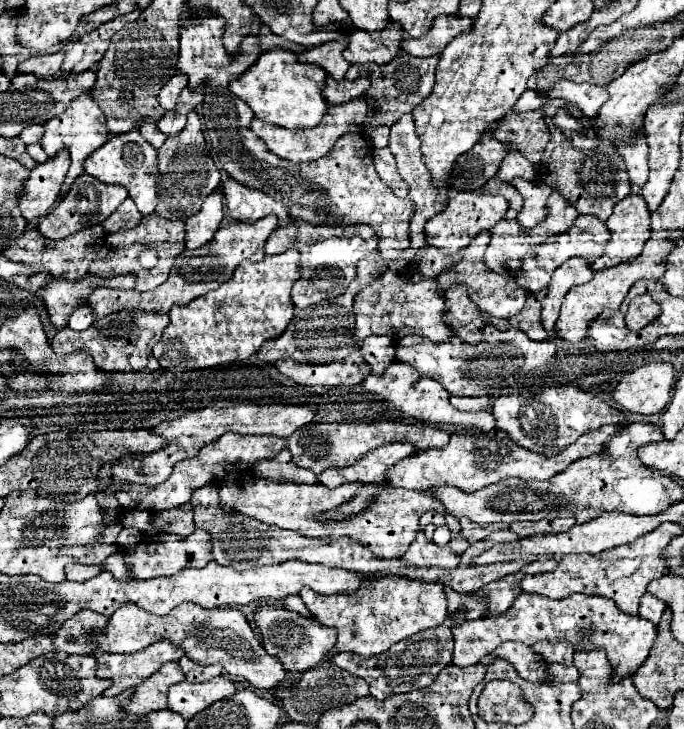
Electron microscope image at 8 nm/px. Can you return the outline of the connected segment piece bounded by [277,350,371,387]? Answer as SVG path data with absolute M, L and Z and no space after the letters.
M359 350L343 360L325 365L297 363L293 359L277 361L277 371L299 385L327 385L327 387L355 385L361 383L371 373Z

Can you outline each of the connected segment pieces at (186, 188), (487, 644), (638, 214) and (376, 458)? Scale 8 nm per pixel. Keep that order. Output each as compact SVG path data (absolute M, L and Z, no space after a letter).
M197 111L187 115L187 125L177 137L167 137L167 141L157 149L159 157L159 181L157 181L157 197L159 203L155 213L165 219L187 219L201 209L201 203L209 193L213 193L221 183L221 173L215 167L209 149L203 137L203 125Z
M521 593L513 601L513 605L499 617L471 619L459 627L453 627L451 631L455 639L453 663L459 667L469 667L479 663L485 655L493 653L493 649L497 649L505 641L521 641L528 646L532 646L537 641L551 641L551 643L569 641L569 645L575 651L605 649L611 669L619 679L633 675L645 663L657 635L657 627L651 621L621 613L615 601L605 597L569 595L565 599L549 599L529 593Z
M637 193L619 201L607 219L611 239L605 245L605 253L591 267L599 271L641 255L645 241L651 237L649 215L645 199Z
M393 443L393 445L383 445L373 451L369 451L361 461L349 467L341 469L329 469L319 475L319 481L325 483L329 489L351 483L351 481L367 481L367 483L377 483L385 481L385 471L393 467L397 461L413 455L413 447L409 443Z

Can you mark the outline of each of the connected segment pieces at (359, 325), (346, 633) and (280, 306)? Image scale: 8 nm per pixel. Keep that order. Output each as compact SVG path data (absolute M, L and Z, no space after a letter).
M385 271L379 281L363 287L355 295L355 339L363 341L369 335L387 335L387 337L405 337L419 335L431 341L447 341L457 335L449 325L445 325L445 295L437 293L437 281L419 281L405 283L401 275Z
M385 575L375 583L365 583L355 595L335 593L325 597L311 589L301 589L299 595L313 617L317 617L327 627L337 627L339 637L335 649L353 651L361 657L383 653L391 645L411 637L421 629L441 625L447 617L443 585L437 585L437 581L413 581L403 575Z
M287 249L279 255L267 255L259 263L243 261L233 277L213 293L197 297L189 305L175 305L169 311L169 325L153 355L163 369L181 373L187 369L205 369L249 359L265 339L279 337L293 319L291 285L299 277L299 253Z

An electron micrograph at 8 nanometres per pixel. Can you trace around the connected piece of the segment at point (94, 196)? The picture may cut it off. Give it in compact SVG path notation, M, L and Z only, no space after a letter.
M83 173L71 185L65 199L39 221L37 229L39 229L41 235L45 235L49 239L65 239L67 235L77 233L77 231L81 231L81 229L85 229L89 225L103 223L127 197L129 197L129 193L127 193L127 189L123 185L105 185L105 183L97 181L95 177Z

